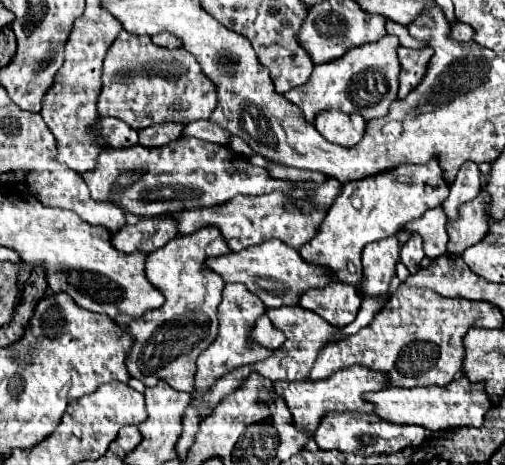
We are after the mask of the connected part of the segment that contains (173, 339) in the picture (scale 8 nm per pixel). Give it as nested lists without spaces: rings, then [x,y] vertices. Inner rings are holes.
[[[204,226],[188,236],[176,236],[166,246],[148,254],[146,276],[158,286],[166,302],[162,308],[138,318],[124,314],[114,318],[114,322],[136,338],[126,358],[126,366],[128,372],[146,386],[154,386],[156,378],[162,378],[176,390],[194,390],[196,358],[214,342],[218,332],[217,307],[222,300],[224,280],[210,272],[206,260],[220,254],[230,254],[230,250],[216,226]]]

